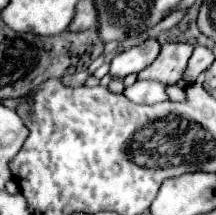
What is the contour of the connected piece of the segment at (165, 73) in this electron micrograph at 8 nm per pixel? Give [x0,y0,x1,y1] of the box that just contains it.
[138,44,194,84]

